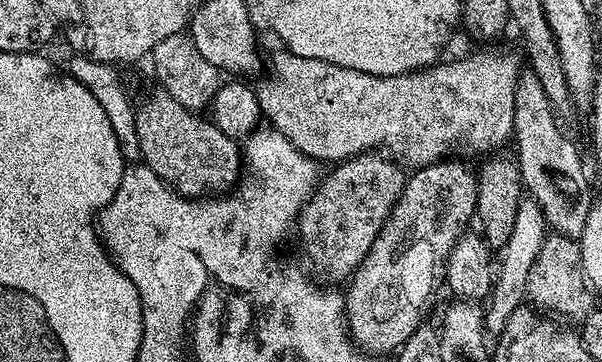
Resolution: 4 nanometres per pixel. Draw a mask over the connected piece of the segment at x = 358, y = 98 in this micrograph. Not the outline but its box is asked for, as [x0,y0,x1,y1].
[254,50,521,170]

